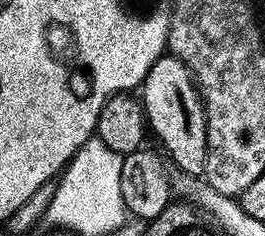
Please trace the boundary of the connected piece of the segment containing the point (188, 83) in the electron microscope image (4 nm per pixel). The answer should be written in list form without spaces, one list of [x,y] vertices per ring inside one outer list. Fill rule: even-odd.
[[[162,55],[150,67],[148,75],[143,82],[143,108],[148,128],[161,140],[160,148],[167,154],[168,160],[177,164],[176,168],[182,173],[200,174],[205,168],[205,159],[209,144],[207,143],[207,131],[205,130],[205,107],[201,104],[201,96],[197,93],[197,86],[193,84],[193,76],[178,57]]]

